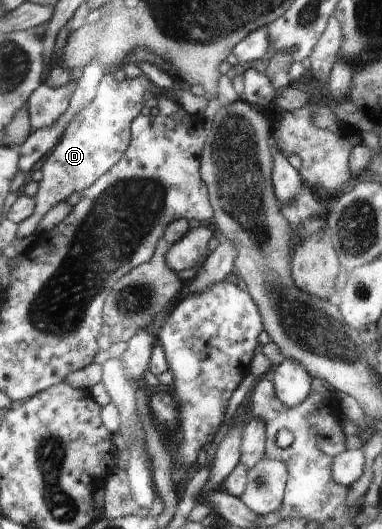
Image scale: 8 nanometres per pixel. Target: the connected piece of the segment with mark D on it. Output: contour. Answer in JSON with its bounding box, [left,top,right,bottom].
[17,69,151,237]

